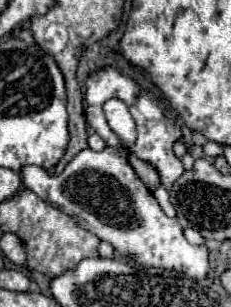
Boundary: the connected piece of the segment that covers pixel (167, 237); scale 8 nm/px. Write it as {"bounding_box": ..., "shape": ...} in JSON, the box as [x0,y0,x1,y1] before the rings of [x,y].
{"bounding_box":[22,99,210,279],"shape":[[[110,99],[104,103],[104,115],[110,129],[118,135],[120,147],[104,147],[102,151],[84,149],[64,167],[60,175],[50,175],[42,167],[30,165],[22,169],[22,179],[26,187],[42,197],[46,203],[58,207],[74,221],[94,233],[100,241],[112,243],[112,247],[132,257],[144,267],[158,267],[168,271],[186,273],[192,279],[204,279],[210,273],[208,249],[206,245],[192,245],[182,233],[178,219],[170,219],[160,209],[152,191],[140,181],[134,167],[128,161],[130,147],[136,139],[136,123],[128,107],[120,99]]]}

